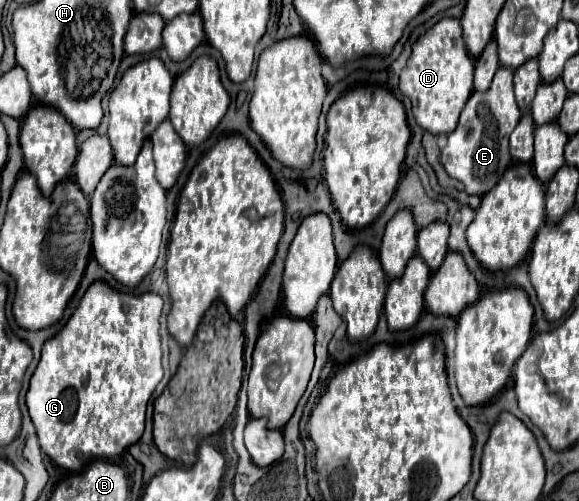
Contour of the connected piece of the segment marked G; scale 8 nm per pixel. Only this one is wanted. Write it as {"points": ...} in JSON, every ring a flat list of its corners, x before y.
{"points":[[97,280,93,282,85,296,81,298,79,306,75,308,75,312,71,314,69,322,63,326,63,330,49,338,45,344,43,344,43,356,41,356,41,362,29,382,29,392,27,392,27,408,29,408,29,414,31,414,31,420,35,424,35,430,37,430,37,436,39,436,39,444,41,444,41,450,55,462,59,464,61,468,67,468,67,470,75,470,79,472,87,462,91,460,97,460,97,458,113,458,117,454,121,454,125,448,133,446,141,436,143,436,143,430,145,430,145,410,147,410,147,402,153,394,153,390,157,388,157,384,161,382,163,378,163,366,161,366,161,336,159,336,159,318,163,314,163,300,159,294,155,292,145,292,145,294,139,294,139,296,129,296,129,294,121,294,121,292,115,292,107,282,103,280]]}

